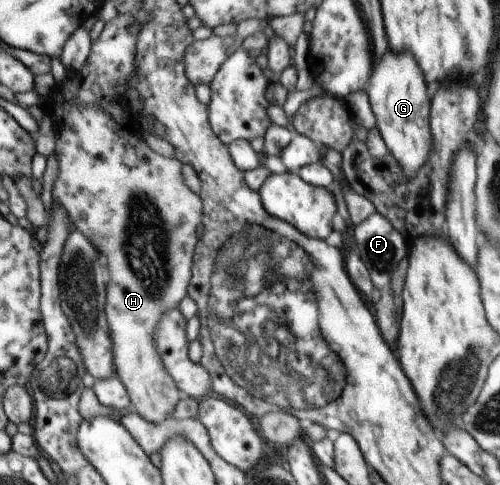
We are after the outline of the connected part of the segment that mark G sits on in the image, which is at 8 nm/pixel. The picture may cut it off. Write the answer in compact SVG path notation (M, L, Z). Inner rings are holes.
M390 50L384 52L373 62L365 93L376 119L376 128L389 153L407 177L415 175L428 159L432 148L432 136L428 114L430 98L426 94L426 82L414 56L410 52L408 54L406 52L394 54Z

